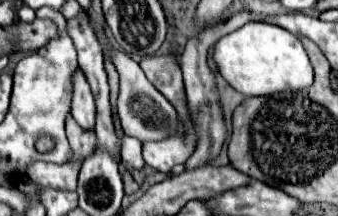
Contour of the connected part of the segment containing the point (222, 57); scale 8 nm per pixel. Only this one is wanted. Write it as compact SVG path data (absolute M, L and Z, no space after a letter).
M251 21L215 43L213 59L225 81L247 97L263 97L279 91L301 91L311 87L313 67L303 43L293 33L265 21Z

